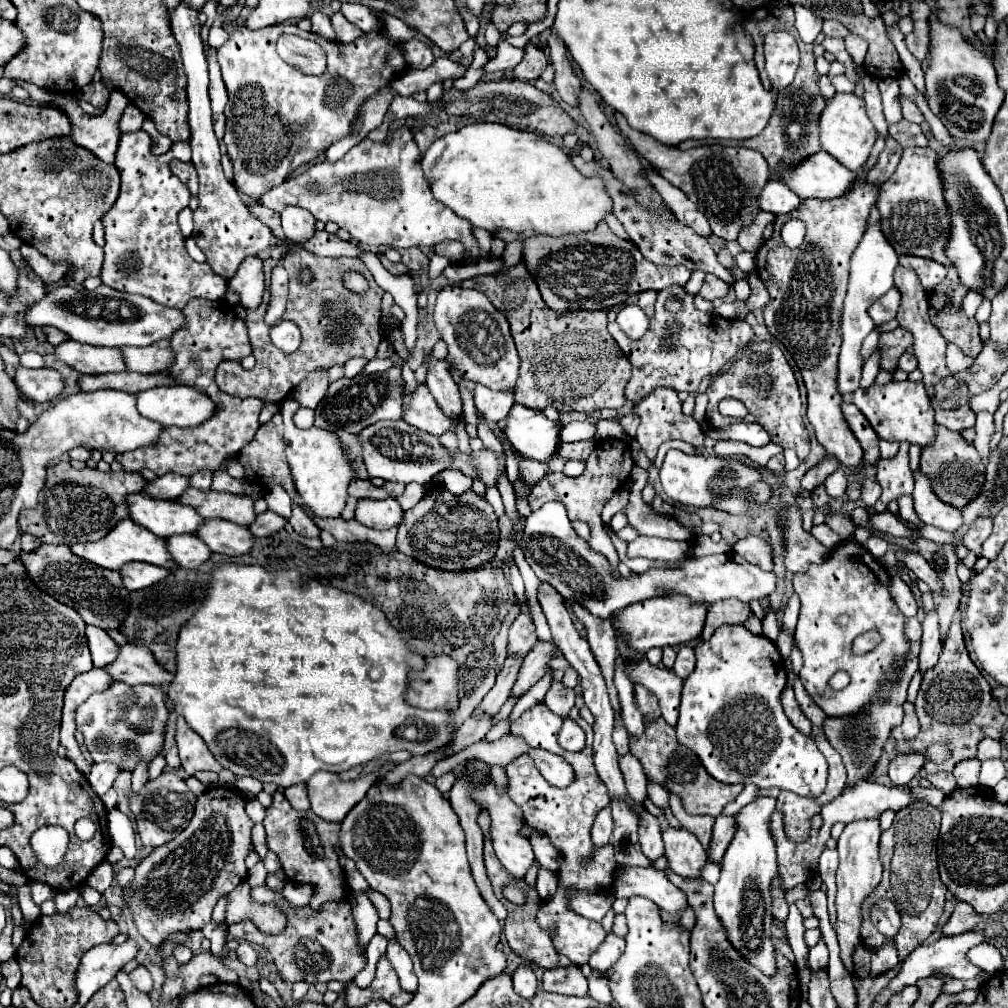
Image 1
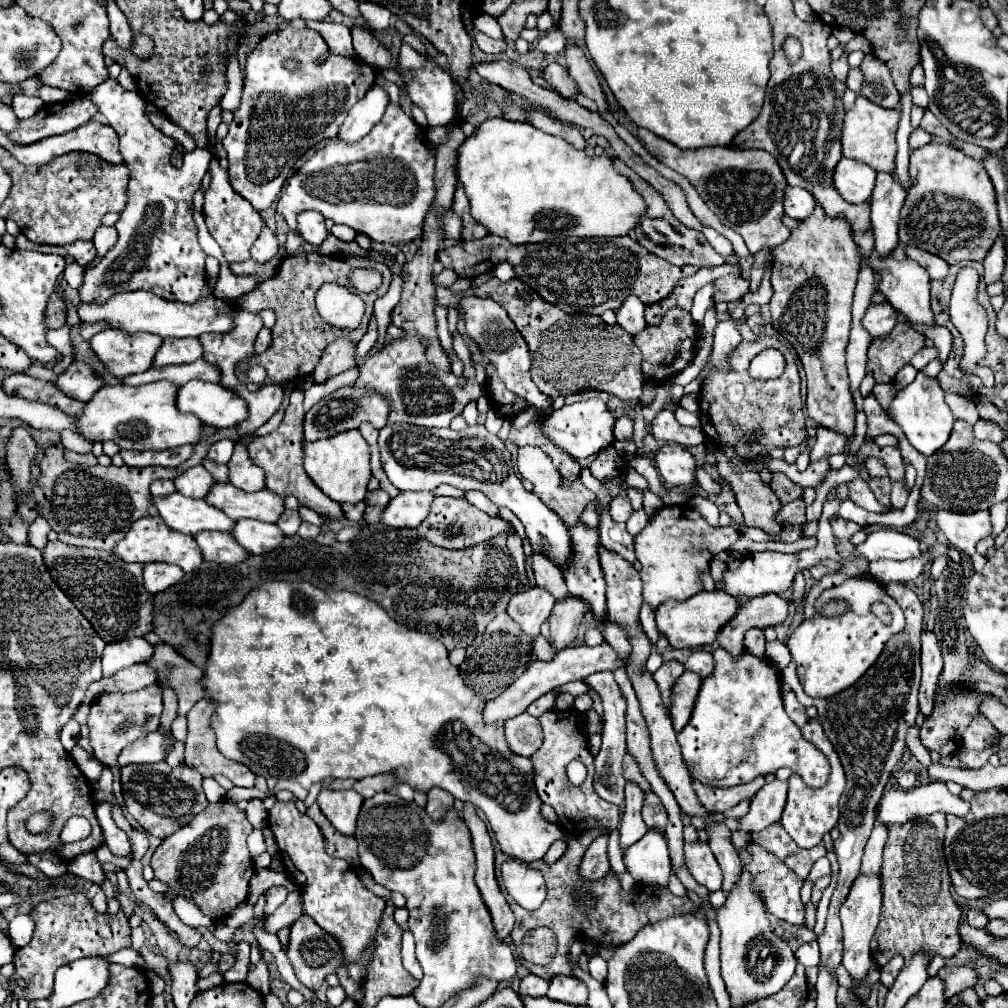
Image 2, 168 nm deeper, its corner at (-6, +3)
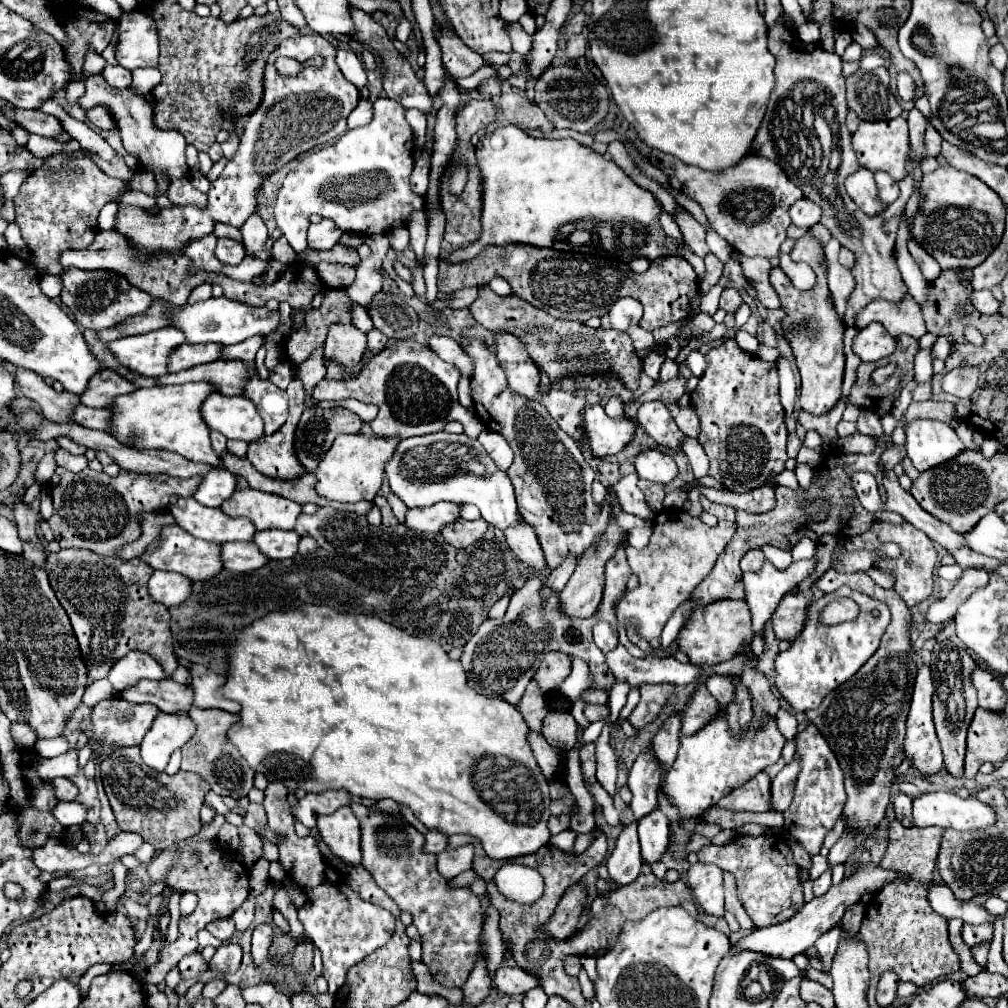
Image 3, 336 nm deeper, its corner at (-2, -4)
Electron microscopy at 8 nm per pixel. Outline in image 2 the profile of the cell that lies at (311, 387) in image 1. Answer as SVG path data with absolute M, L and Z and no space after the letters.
M338 338L336 342L332 342L332 344L324 350L324 354L322 354L316 370L312 372L314 384L326 382L326 380L332 378L334 374L340 374L340 372L356 366L356 362L354 362L354 352L356 352L356 344L352 344L352 342L346 340L346 338Z

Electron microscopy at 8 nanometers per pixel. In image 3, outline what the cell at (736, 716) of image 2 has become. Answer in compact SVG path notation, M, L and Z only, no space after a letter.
M718 715L696 735L680 739L678 757L666 773L662 793L672 805L676 805L680 821L698 819L706 809L716 805L732 789L744 785L744 781L776 763L780 759L784 743L786 739L776 729L776 719L770 719L760 731L750 725L746 735L742 739L736 739L728 729L726 717Z

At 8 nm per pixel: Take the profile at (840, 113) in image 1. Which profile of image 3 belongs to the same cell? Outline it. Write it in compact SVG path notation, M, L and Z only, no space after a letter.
M896 117L892 121L878 121L878 123L862 121L858 131L852 135L852 145L854 145L854 151L856 151L858 161L860 161L862 167L866 167L870 171L886 171L896 181L900 181L900 179L904 179L908 175L906 159L908 159L910 145L908 145L906 119Z

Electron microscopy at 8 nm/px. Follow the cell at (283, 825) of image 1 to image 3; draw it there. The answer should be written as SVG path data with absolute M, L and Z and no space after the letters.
M280 781L268 783L268 787L264 789L262 805L266 809L268 825L282 835L282 843L278 845L282 867L288 871L288 875L302 887L302 891L310 899L306 907L298 909L298 917L304 925L306 935L322 951L322 961L324 961L322 975L326 977L330 993L334 995L340 989L340 985L344 985L346 971L354 963L362 961L368 953L388 943L388 939L394 933L394 917L386 909L380 909L378 905L372 905L360 899L346 885L346 881L340 879L340 875L324 861L324 857L320 855L318 843L312 835L298 837L294 833L294 823L290 815L290 805L288 805L288 787L280 785Z

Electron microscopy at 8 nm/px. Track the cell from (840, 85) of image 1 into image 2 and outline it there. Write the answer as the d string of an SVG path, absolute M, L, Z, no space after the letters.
M842 56L840 60L832 62L832 74L840 80L840 82L846 82L846 76L848 76L848 62L846 62L846 56Z

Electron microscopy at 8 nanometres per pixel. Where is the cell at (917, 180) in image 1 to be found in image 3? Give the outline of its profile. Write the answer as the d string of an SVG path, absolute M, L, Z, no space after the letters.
M944 165L922 177L922 211L914 219L912 235L944 271L956 267L974 269L1000 243L1004 217L1006 205L988 185L970 173Z

